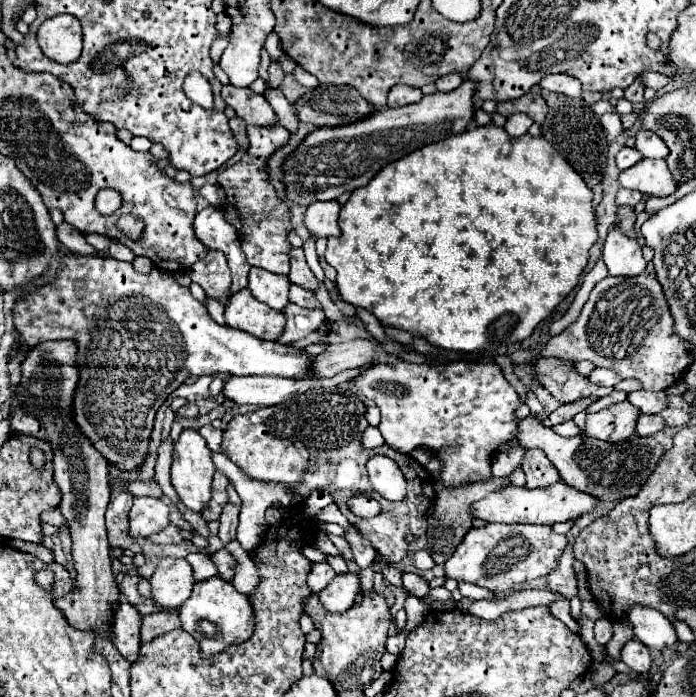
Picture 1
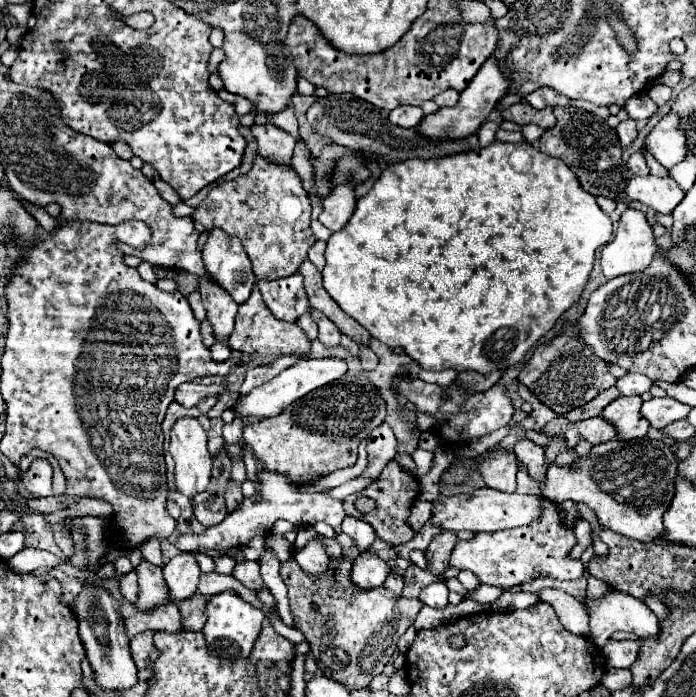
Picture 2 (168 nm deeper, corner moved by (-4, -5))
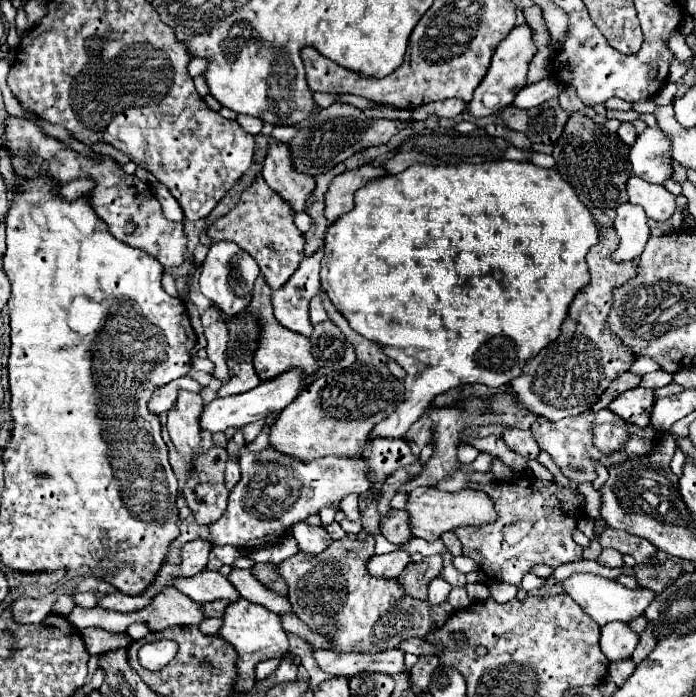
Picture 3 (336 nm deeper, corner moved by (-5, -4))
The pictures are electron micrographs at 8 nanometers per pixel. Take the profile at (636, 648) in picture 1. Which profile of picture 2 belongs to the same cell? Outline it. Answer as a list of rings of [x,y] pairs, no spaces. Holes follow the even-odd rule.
[[[608,640],[602,648],[608,666],[612,668],[630,668],[638,656],[638,648],[640,642],[616,642],[616,640]]]

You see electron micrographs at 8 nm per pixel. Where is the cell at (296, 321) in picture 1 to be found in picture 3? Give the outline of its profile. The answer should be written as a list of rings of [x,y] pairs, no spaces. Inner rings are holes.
[[[317,295],[311,299],[309,317],[311,317],[311,323],[313,323],[313,325],[317,325],[317,323],[321,323],[321,321],[327,319],[327,313],[325,313],[325,309],[323,309],[323,305],[321,305],[321,299],[319,299]]]

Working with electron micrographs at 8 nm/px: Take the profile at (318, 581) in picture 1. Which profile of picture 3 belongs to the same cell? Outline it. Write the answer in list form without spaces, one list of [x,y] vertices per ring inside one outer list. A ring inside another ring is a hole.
[[[305,521],[293,527],[293,537],[299,545],[299,551],[305,553],[307,557],[315,557],[331,545],[331,537],[323,527],[311,527]]]

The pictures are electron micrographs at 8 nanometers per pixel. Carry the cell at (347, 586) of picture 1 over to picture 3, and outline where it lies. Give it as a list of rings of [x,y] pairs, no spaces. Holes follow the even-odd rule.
[[[393,551],[387,555],[373,555],[367,561],[367,571],[373,577],[383,577],[383,579],[395,579],[405,565],[411,561],[409,553],[405,551]]]

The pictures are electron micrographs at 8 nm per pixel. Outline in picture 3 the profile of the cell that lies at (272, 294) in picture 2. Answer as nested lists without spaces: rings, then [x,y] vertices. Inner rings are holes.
[[[319,249],[315,255],[305,257],[299,265],[299,269],[289,277],[289,281],[275,289],[271,299],[273,299],[273,313],[275,319],[301,335],[311,335],[313,325],[309,323],[309,301],[313,295],[319,293],[321,283],[319,283],[319,269],[321,269],[321,253]]]

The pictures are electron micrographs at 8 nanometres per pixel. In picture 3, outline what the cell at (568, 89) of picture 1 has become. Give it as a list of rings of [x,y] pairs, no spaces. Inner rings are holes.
[[[545,77],[541,81],[533,83],[533,85],[523,87],[517,93],[513,105],[521,107],[521,109],[531,109],[531,107],[537,107],[537,105],[541,105],[541,103],[545,103],[549,99],[559,97],[559,93],[561,93],[561,83],[557,79],[553,79],[553,77]]]

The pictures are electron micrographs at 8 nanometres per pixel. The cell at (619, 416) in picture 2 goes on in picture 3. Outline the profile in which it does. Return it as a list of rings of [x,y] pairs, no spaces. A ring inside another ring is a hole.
[[[635,387],[635,389],[629,389],[629,391],[621,393],[619,397],[615,397],[609,403],[609,409],[615,415],[619,415],[623,421],[645,429],[649,425],[649,415],[651,415],[651,403],[653,401],[655,401],[655,397],[653,397],[651,389]]]

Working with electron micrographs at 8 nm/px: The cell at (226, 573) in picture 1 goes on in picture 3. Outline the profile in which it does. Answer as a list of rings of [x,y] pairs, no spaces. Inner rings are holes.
[[[263,563],[263,565],[255,565],[251,571],[253,571],[255,579],[257,579],[259,583],[267,585],[271,591],[277,591],[279,595],[287,595],[287,585],[283,583],[283,579],[279,579],[275,565]]]

